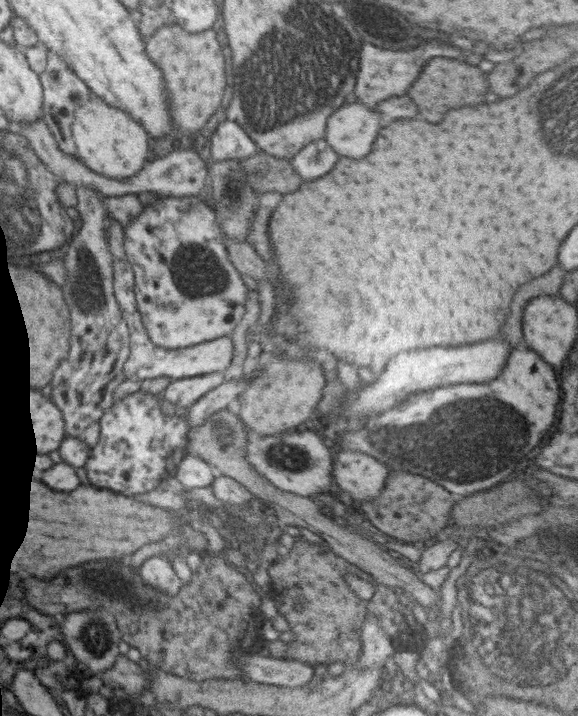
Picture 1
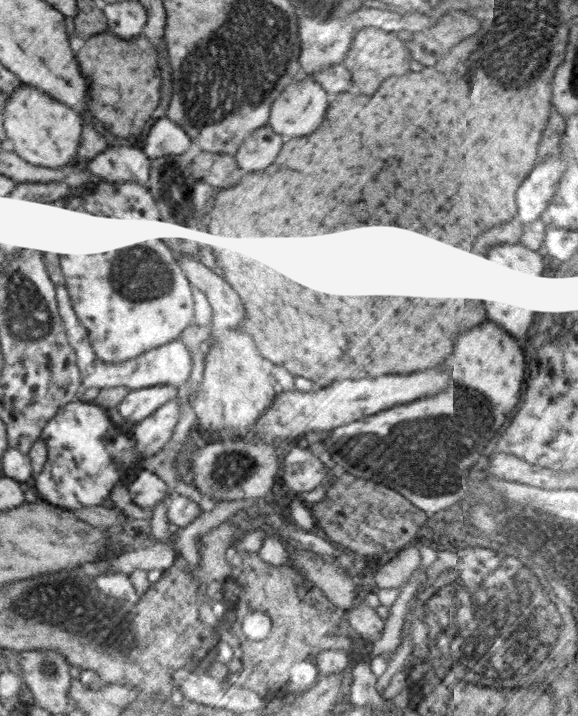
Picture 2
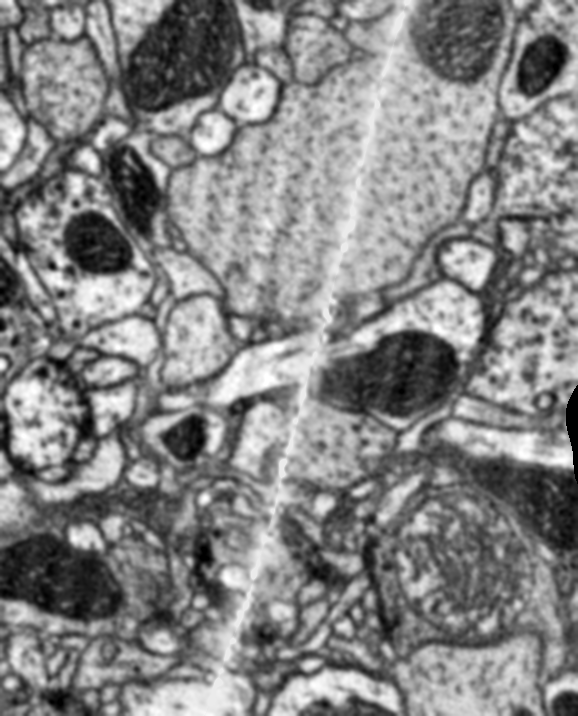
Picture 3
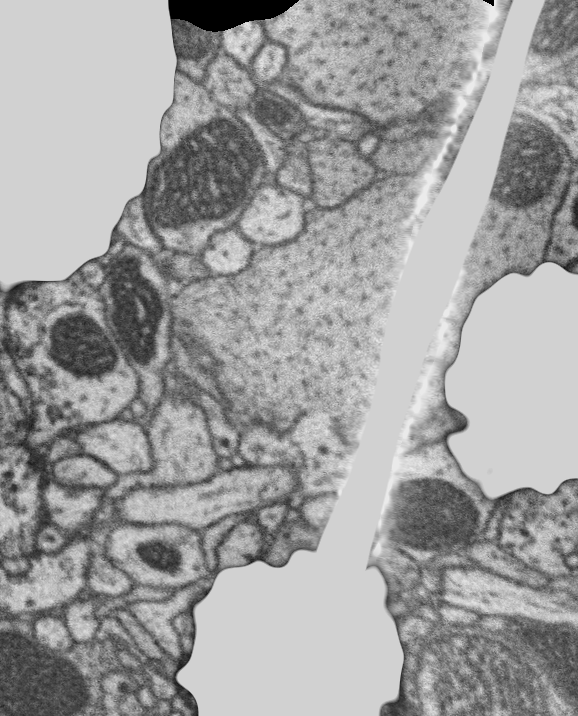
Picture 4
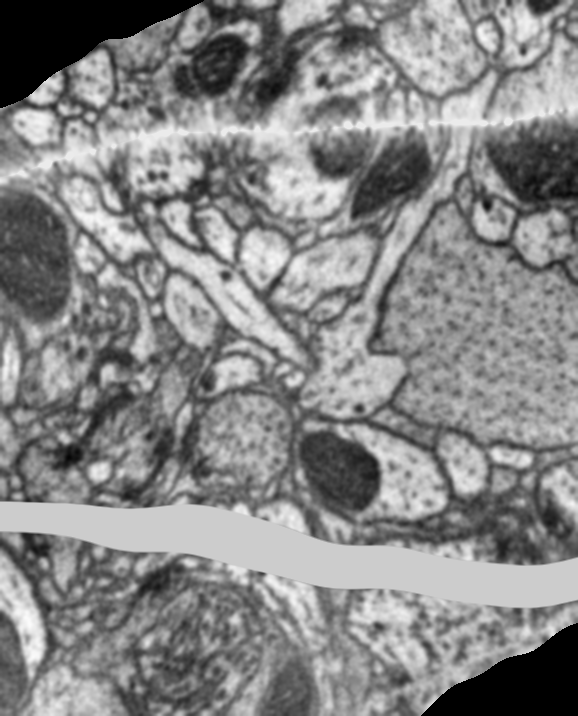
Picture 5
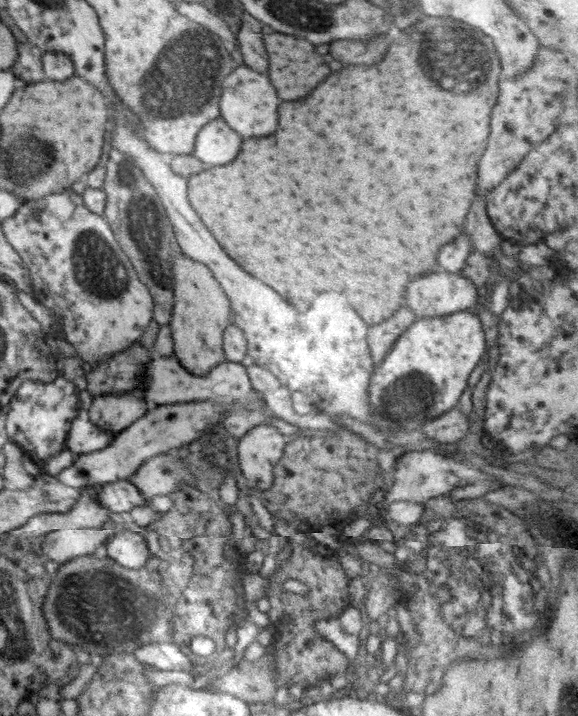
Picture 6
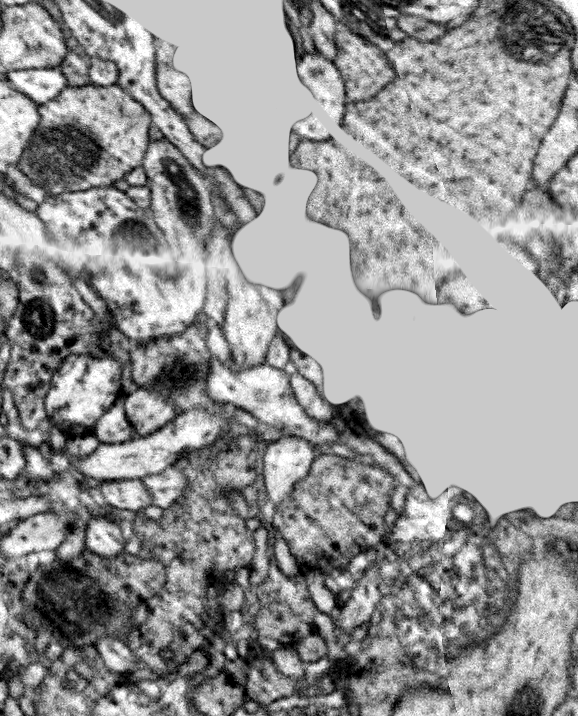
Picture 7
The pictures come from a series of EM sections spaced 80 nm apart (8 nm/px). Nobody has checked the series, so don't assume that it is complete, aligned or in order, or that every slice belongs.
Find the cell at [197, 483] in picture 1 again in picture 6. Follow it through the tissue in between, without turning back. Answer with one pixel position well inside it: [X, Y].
[83, 536]

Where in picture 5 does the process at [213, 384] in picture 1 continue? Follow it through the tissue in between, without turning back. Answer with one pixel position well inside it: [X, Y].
[219, 235]

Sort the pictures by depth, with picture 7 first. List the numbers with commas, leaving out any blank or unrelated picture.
7, 6, 5, 4, 3, 2, 1

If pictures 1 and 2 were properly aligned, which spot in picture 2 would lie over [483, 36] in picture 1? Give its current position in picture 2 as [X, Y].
[410, 6]

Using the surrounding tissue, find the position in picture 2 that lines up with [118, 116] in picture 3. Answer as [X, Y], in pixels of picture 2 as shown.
[168, 125]

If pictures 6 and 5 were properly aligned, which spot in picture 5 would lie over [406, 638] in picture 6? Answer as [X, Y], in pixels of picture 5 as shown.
[111, 608]

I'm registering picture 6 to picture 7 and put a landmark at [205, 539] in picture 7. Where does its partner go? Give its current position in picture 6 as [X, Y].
[189, 528]

